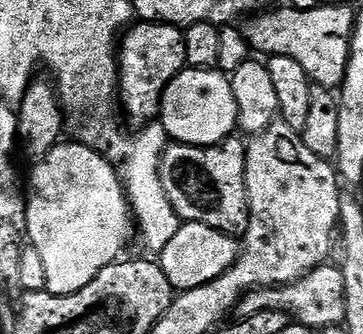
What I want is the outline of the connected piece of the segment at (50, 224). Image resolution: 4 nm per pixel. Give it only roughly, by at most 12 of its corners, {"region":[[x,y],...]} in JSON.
{"region":[[51,148],[28,239],[51,291],[125,255],[134,217],[94,149]]}

